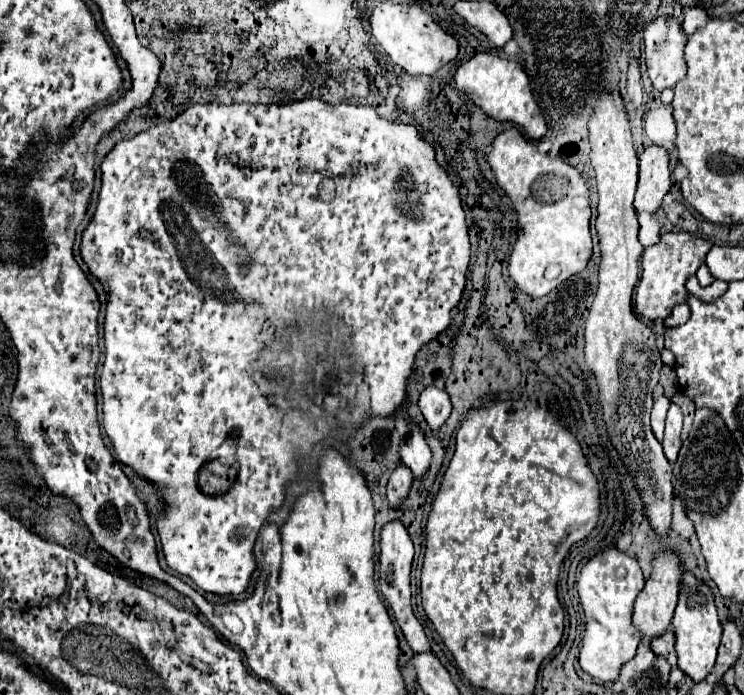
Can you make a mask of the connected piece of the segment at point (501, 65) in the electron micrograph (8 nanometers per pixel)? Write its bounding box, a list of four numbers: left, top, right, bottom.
[455,54,547,140]

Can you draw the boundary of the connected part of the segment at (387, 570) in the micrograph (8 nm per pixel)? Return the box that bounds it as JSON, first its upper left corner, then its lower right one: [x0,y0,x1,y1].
[379,520,429,652]

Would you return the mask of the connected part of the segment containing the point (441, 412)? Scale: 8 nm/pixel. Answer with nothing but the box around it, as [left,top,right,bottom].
[419,386,451,432]

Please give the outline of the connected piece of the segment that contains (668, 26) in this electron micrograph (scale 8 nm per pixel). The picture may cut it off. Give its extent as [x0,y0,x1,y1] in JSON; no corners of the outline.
[643,16,685,90]

